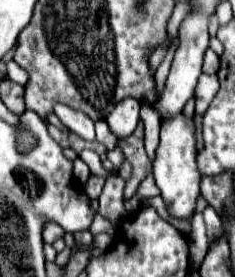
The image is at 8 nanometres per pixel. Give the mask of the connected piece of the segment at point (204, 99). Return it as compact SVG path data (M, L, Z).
M201 75L199 77L199 83L197 83L197 89L195 89L195 97L197 97L197 117L203 117L209 103L213 101L215 93L219 89L219 81L215 75Z

